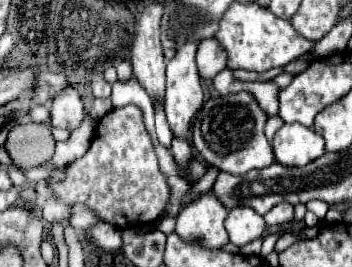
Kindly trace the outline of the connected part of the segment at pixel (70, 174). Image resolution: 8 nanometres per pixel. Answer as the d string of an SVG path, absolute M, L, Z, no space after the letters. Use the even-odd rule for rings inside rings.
M136 105L112 109L100 117L86 155L68 163L64 175L64 181L48 181L48 187L54 193L54 199L48 199L42 207L42 215L48 223L68 221L72 207L80 203L86 205L100 221L118 229L144 227L162 219L170 199L170 187L158 167L156 149L144 127L142 109Z

